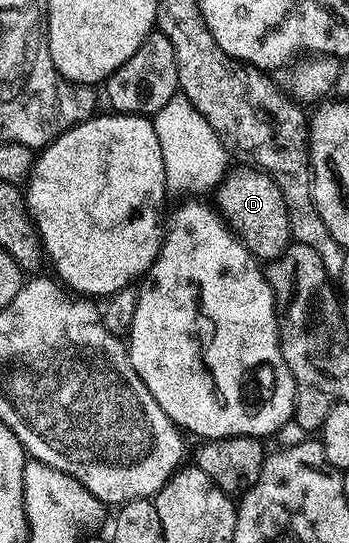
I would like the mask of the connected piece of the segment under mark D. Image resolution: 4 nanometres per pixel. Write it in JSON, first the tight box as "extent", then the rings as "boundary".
{"extent":[215,168,291,260],"boundary":[[[256,168],[234,169],[225,175],[221,185],[215,191],[216,205],[220,213],[230,222],[247,249],[258,260],[276,260],[285,253],[291,244],[289,217],[283,192],[270,174]]]}

